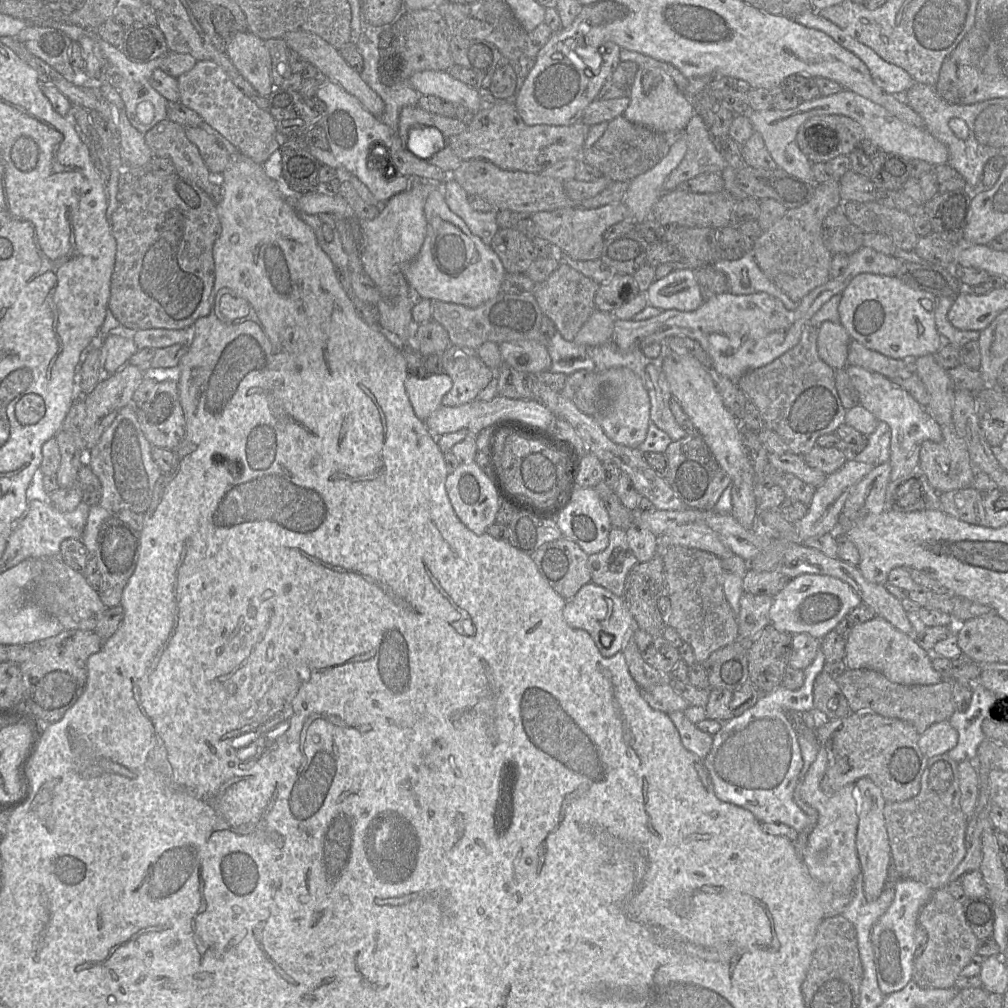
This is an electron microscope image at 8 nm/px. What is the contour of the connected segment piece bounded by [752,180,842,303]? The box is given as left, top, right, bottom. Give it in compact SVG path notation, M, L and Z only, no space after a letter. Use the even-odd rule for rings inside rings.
M838 180L816 184L809 202L798 208L788 209L754 243L752 254L760 270L795 303L830 280L833 254L823 242L822 224L825 217L840 207L841 203Z

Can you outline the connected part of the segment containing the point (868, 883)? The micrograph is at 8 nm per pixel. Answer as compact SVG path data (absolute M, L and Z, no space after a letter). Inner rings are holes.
M867 778L855 782L858 797L858 827L856 833L856 850L861 867L863 891L868 901L879 897L886 883L888 867L891 864L891 848L884 819L886 800L875 783Z

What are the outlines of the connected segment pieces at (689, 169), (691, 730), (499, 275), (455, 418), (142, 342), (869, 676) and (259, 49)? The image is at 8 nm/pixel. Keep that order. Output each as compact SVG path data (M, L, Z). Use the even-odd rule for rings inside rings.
M697 113L688 122L683 131L687 151L676 169L663 185L663 193L670 192L691 178L705 173L721 173L728 163L717 149L703 119Z
M672 711L667 714L675 725L683 746L704 759L711 749L713 735L700 730L685 716L684 712Z
M443 183L427 194L424 213L427 234L419 254L405 267L405 277L416 298L438 300L475 308L498 296L506 271L490 247L473 235L453 213L444 197Z
M497 396L491 401L474 400L455 407L441 406L434 411L424 422L434 436L467 429L470 433L477 434L483 429L490 427L490 431L506 422L523 422L541 428L548 428L556 415L545 405L536 400L512 399Z
M193 325L179 330L154 328L137 330L133 340L139 350L144 348L164 348L184 342L187 342L186 345L190 345L193 334Z
M847 669L837 679L837 683L847 699L851 713L874 712L900 719L911 724L919 734L935 723L948 720L956 710L952 699L952 682L949 680L932 685L901 685L871 669Z
M249 31L237 33L228 43L225 53L262 97L272 93L275 87L271 79L271 57L264 40Z

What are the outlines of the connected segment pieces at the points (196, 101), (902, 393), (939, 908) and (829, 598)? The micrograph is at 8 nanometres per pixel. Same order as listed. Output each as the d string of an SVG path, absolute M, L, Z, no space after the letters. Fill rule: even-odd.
M211 60L197 61L190 71L177 78L177 83L179 88L179 102L195 111L204 123L218 131L242 154L263 165L278 151L280 147L278 131L275 119L271 113L268 110L259 108L256 103L244 95L218 64Z
M849 364L845 369L859 395L860 405L871 412L878 421L885 422L891 429L890 482L918 469L921 444L926 440L941 442L943 440L941 426L906 390L894 385L887 377Z
M946 888L934 890L918 915L918 924L928 933L926 947L914 958L912 980L922 988L951 988L961 971L977 954L978 938L966 923L963 905Z
M801 574L790 579L773 597L769 611L770 624L780 632L791 635L807 633L821 640L860 604L862 604L860 597L847 583L826 575Z

